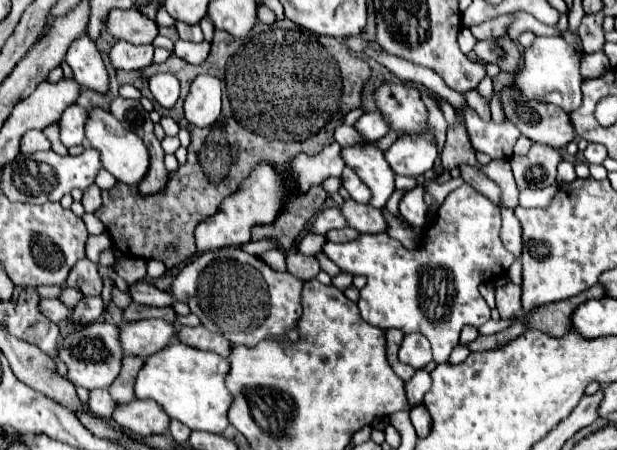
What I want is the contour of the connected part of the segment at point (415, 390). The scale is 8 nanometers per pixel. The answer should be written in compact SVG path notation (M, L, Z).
M418 370L408 382L406 382L406 394L408 394L408 402L410 404L420 404L424 392L430 388L430 372L428 370Z

